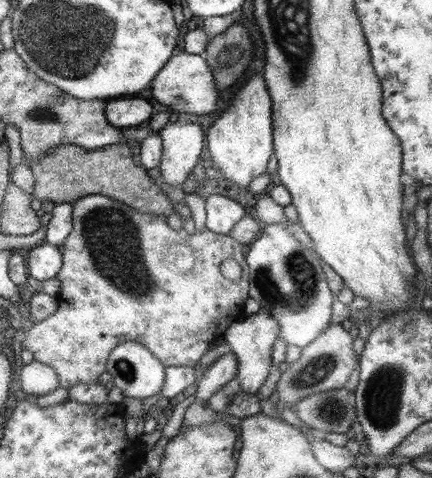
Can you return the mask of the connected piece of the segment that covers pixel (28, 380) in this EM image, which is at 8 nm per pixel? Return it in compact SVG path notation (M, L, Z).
M36 361L19 366L17 379L21 391L29 398L48 395L59 388L57 372L53 371L50 366Z

